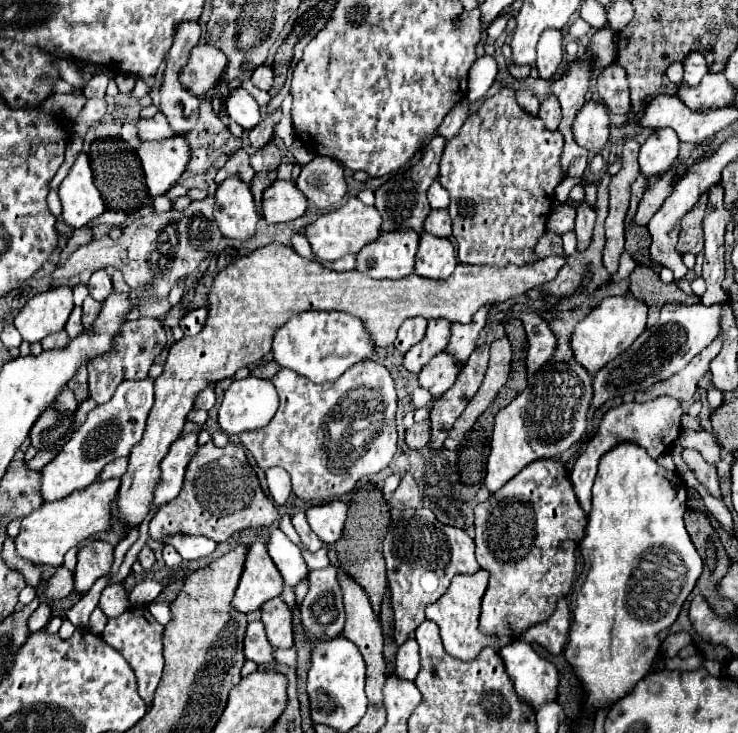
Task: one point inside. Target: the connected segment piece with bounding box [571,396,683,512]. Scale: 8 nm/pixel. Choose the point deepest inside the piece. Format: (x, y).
(655, 425)

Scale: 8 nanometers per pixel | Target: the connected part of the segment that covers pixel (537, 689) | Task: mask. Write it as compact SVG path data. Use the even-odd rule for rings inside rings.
M511 642L503 646L499 654L519 698L529 702L535 710L539 710L543 702L557 700L557 668L537 656L529 644Z

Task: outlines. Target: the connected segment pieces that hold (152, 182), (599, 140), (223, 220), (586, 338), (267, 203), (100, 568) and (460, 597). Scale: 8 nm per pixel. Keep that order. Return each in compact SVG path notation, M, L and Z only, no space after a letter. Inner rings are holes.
M183 136L167 138L163 142L143 142L137 148L137 154L143 164L151 198L167 194L167 190L177 184L191 158Z
M587 102L573 124L575 142L599 154L609 142L609 112L601 102Z
M237 176L227 178L215 192L215 220L225 238L249 240L255 236L257 210L253 194Z
M633 296L605 298L575 328L575 334L571 338L571 350L573 350L575 362L579 362L593 376L607 362L611 362L615 356L619 356L623 350L627 350L635 342L635 338L639 338L639 334L645 330L645 322L647 322L645 302L641 302Z
M275 180L263 192L263 218L269 224L301 218L307 210L307 198L291 180Z
M103 540L89 542L77 552L75 592L87 592L95 580L105 576L113 566L113 546Z
M479 570L471 576L467 574L455 576L449 590L433 606L427 606L427 618L439 626L445 650L459 660L473 660L479 656L483 648L493 648L493 650L501 648L501 642L497 638L491 638L479 630L481 600L487 590L487 582L489 582L487 570Z

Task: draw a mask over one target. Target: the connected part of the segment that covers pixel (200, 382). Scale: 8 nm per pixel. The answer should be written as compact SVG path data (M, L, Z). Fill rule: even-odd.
M567 232L563 234L563 256L547 256L523 268L457 264L455 272L447 280L427 280L411 274L403 280L379 282L357 270L329 270L319 262L301 258L293 248L277 242L259 248L249 256L237 258L223 272L219 272L213 282L205 328L197 336L183 338L171 346L165 372L155 380L155 404L147 420L145 436L131 452L129 468L121 478L119 520L127 530L145 520L153 490L159 482L159 464L169 446L183 434L187 414L193 408L193 398L207 386L207 382L231 378L239 368L261 360L271 350L275 330L279 330L279 326L283 326L293 314L307 310L347 312L363 322L375 348L387 348L393 346L397 330L407 318L445 318L449 322L467 324L481 306L501 304L529 292L535 286L551 282L567 262L565 258L575 252L575 244L575 232Z

